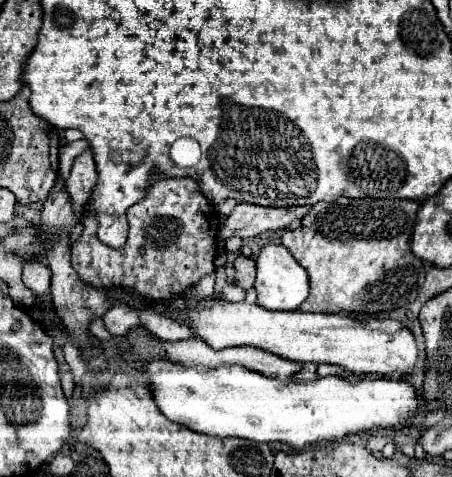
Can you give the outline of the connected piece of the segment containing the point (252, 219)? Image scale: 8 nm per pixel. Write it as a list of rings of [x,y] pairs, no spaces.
[[[238,204],[220,228],[220,240],[230,236],[252,238],[264,232],[276,232],[288,228],[292,222],[302,220],[310,212],[310,206],[298,208],[264,208],[254,204]]]

